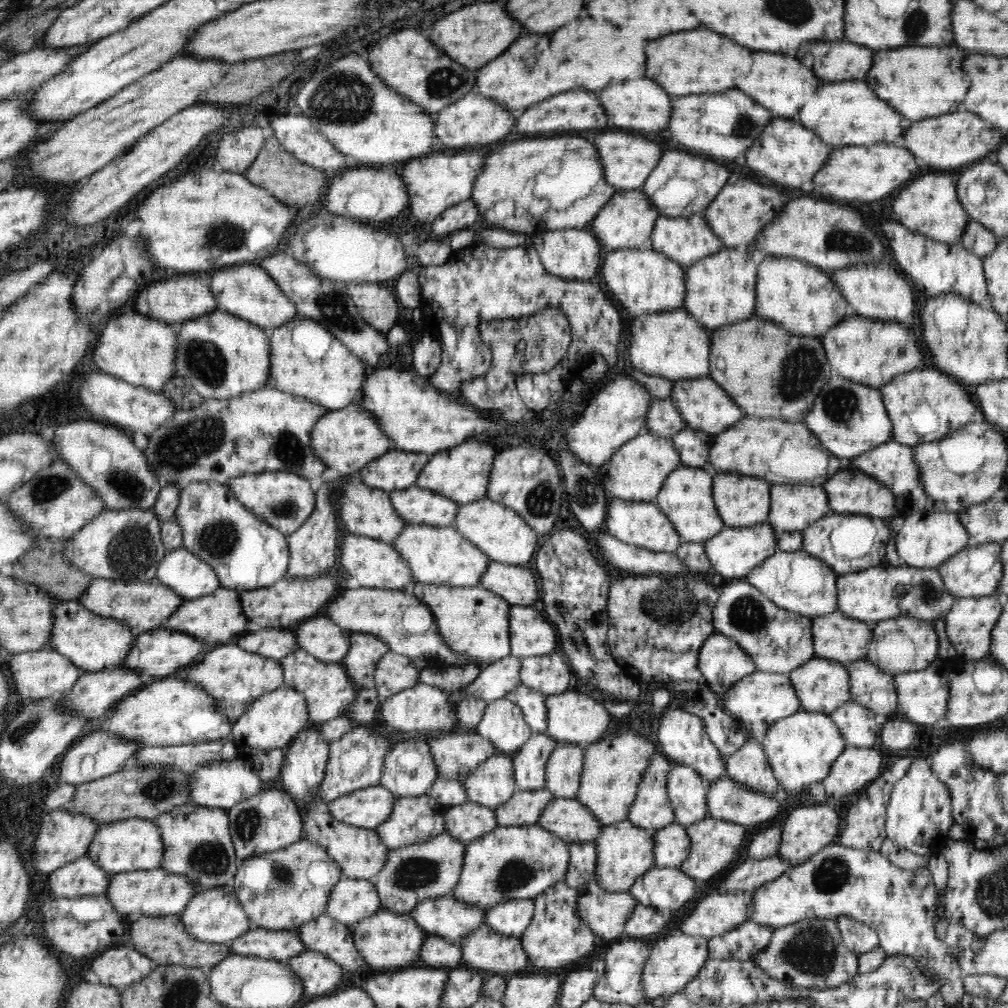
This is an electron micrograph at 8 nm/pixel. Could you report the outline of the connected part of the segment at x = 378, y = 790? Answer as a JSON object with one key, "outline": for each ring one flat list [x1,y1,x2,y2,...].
{"outline":[[378,785,340,796,326,806,326,811,332,818,352,827,375,830,392,814,396,799]]}

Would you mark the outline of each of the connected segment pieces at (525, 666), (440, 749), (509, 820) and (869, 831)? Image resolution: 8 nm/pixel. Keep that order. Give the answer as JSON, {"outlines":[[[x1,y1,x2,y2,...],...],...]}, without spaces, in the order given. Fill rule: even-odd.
{"outlines":[[[556,651,550,655,521,659,519,679,521,684,545,695,562,694,568,690,571,666]],[[450,732,438,736,436,739,426,741,430,747,434,763,436,764,437,777,447,780,458,780,462,782,464,778,484,760,498,754,494,745,484,736,477,732]],[[548,788,519,791,495,809,498,827,529,826,537,822,544,808,554,799]],[[900,758,896,760,882,776,876,778,870,783,864,792,858,796,858,802,854,802,846,816,842,825,842,832,837,837,837,844,846,847,851,847,858,850,880,851,884,840,887,840,887,833,885,832,885,820,887,818,888,804,894,789,894,786,909,772,912,765,912,758]]]}

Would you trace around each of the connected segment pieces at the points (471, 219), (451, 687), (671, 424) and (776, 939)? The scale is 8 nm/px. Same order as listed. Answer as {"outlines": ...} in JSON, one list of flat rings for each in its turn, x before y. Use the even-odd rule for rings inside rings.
{"outlines":[[[471,198,451,206,442,212,432,223,432,232,436,236,446,236,471,227,478,220,479,210]],[[466,663,465,665,449,665,441,669,421,669,417,678,418,683,436,686,444,692,454,693,468,686,481,671,480,666]],[[670,398,652,400,646,413,647,433,670,439,671,436,686,428,688,425,684,423,684,419]],[[805,919,773,929,770,942,752,961,770,978,793,988,836,988,858,975,858,955,847,949,837,923,831,919]]]}

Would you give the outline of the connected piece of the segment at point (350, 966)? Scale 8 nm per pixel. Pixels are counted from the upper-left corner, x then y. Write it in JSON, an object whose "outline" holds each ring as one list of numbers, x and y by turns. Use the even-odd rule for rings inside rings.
{"outline":[[322,915,304,923,296,931,299,931,306,949,326,955,345,972,354,972,365,965,354,946,353,929,350,926]]}

